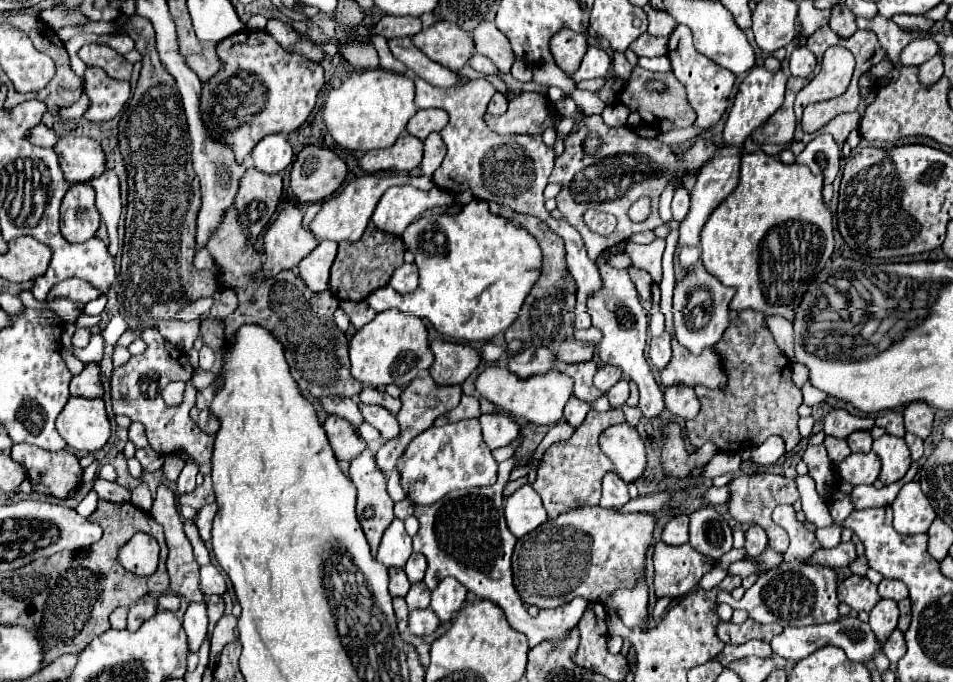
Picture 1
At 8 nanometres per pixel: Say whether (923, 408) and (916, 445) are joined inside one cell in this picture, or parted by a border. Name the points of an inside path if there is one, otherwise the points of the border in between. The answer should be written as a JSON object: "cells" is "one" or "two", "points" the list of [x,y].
{"cells":"two","points":[[906,432],[912,433],[913,435],[916,435],[917,437],[920,437],[924,440]]}

